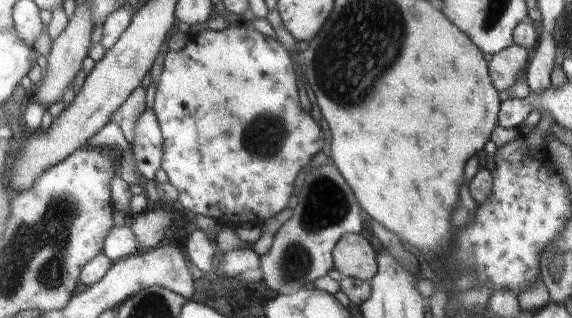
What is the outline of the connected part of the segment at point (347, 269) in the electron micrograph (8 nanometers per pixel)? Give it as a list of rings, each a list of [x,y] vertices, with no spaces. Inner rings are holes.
[[[361,233],[345,235],[332,252],[342,276],[370,282],[379,272],[377,256]]]

